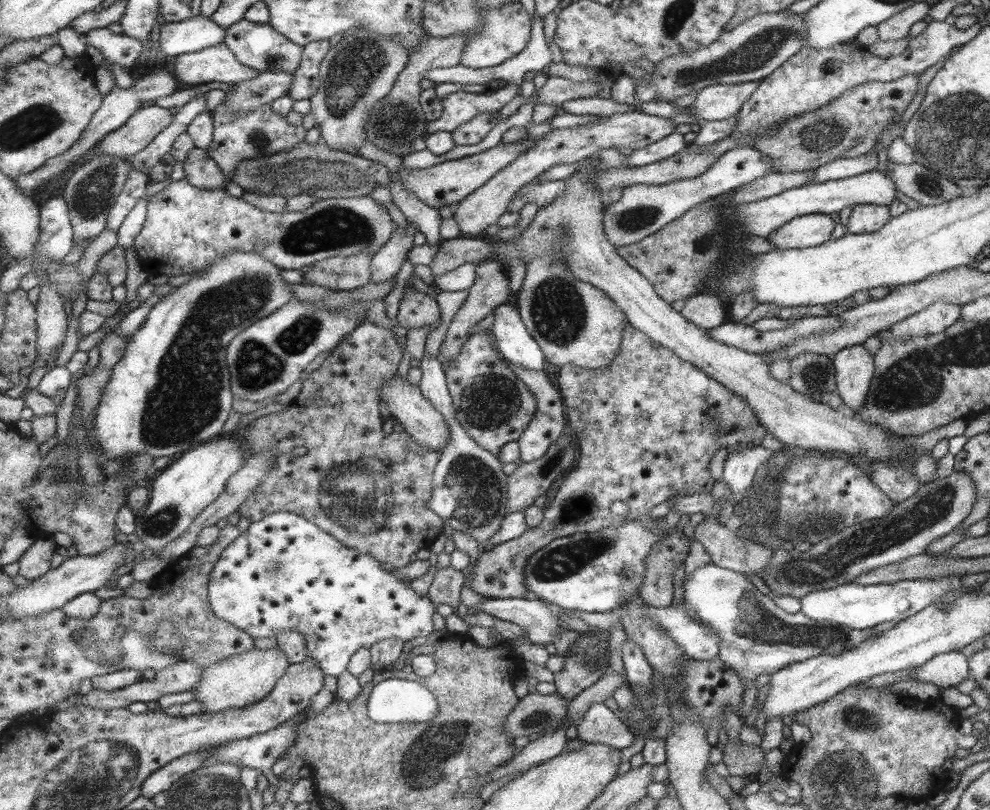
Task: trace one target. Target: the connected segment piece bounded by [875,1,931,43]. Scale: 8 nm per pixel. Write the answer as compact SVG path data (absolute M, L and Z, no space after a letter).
M917 2L902 10L902 12L897 12L888 20L881 22L878 26L875 26L879 34L879 40L890 43L890 41L909 38L908 32L910 32L910 28L916 22L924 21L926 15L929 14L930 7L931 2Z

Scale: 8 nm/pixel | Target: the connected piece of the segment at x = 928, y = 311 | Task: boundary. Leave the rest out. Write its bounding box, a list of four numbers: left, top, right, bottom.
[877,302,962,342]

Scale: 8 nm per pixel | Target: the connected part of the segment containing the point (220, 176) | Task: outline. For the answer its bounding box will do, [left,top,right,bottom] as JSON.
[183,147,228,190]

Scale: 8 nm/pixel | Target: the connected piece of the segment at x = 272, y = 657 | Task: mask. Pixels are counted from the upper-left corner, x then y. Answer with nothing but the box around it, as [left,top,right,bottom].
[191,647,290,713]

